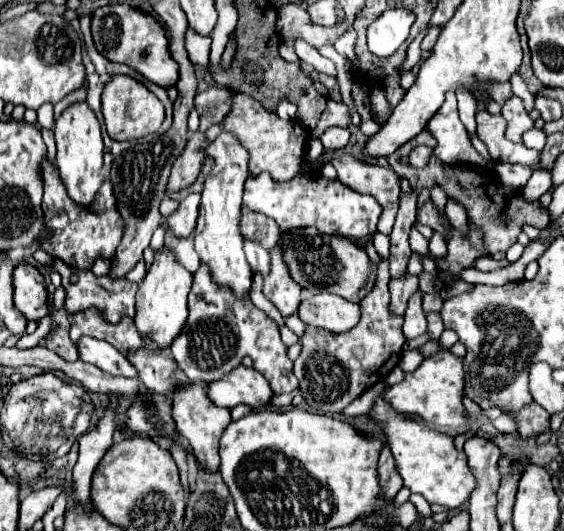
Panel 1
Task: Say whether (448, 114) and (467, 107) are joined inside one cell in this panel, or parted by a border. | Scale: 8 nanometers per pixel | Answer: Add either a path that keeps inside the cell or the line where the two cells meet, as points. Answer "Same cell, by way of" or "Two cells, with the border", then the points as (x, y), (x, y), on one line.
Two cells, with the border (455, 91), (457, 96), (457, 107), (459, 117), (462, 121), (462, 124), (464, 124), (464, 126), (466, 127), (466, 130), (468, 131), (469, 135)

